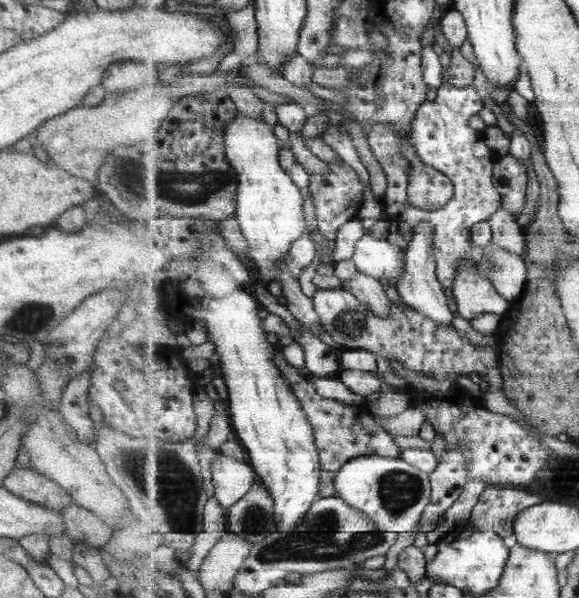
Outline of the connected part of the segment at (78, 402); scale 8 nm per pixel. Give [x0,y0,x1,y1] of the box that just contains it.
[59,366,94,444]

